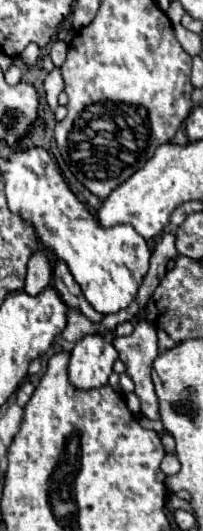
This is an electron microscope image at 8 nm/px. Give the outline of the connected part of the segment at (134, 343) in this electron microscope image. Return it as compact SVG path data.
M140 320L130 336L114 338L114 348L120 354L120 360L126 364L126 374L136 386L136 394L140 400L140 411L150 420L160 420L158 398L154 394L150 370L152 362L158 356L158 336L156 328L146 320Z

